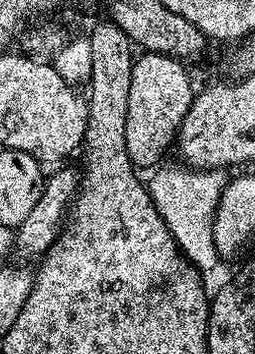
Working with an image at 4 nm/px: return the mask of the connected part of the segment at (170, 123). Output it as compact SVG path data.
M143 51L134 58L129 83L129 115L125 115L125 151L136 170L158 166L167 148L176 144L179 128L196 94L183 65L186 64L180 58L164 53Z

